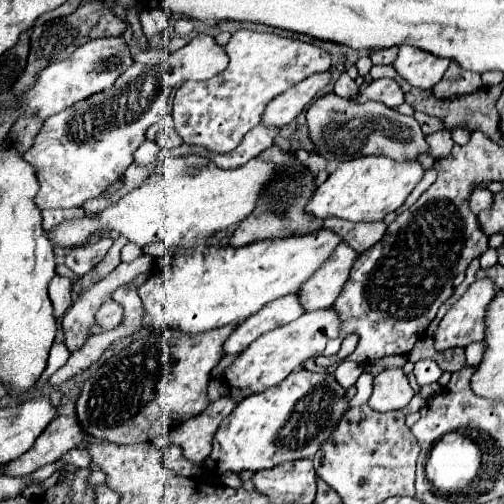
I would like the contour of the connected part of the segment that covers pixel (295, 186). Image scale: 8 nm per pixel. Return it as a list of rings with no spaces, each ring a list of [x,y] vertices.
[[[277,145],[269,147],[259,155],[261,161],[271,161],[275,165],[275,177],[263,187],[257,205],[249,217],[245,217],[237,229],[233,231],[229,245],[231,247],[243,247],[253,241],[261,239],[277,239],[277,237],[289,237],[289,235],[303,235],[311,233],[315,229],[323,227],[323,219],[311,215],[305,211],[305,205],[311,201],[317,185],[315,185],[315,175],[297,159],[295,153],[285,151]]]

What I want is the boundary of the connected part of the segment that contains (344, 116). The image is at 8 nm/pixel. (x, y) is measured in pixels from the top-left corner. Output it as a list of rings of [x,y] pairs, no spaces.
[[[327,93],[307,109],[307,127],[309,139],[313,141],[317,153],[323,155],[327,161],[351,161],[361,153],[383,153],[391,155],[395,161],[403,161],[417,159],[419,153],[427,151],[425,135],[419,123],[413,117],[401,115],[395,109],[377,101],[355,103],[335,93]]]

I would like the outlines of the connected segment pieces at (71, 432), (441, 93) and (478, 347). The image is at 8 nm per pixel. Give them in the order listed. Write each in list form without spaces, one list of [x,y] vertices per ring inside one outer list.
[[[59,415],[51,421],[51,425],[47,425],[43,437],[39,437],[39,441],[35,441],[35,445],[23,453],[23,457],[7,463],[5,473],[11,477],[29,475],[35,469],[57,461],[67,451],[79,447],[85,439],[87,433],[81,429],[81,423],[75,415]]]
[[[455,61],[451,62],[444,76],[445,77],[431,89],[431,93],[433,93],[437,99],[457,99],[457,97],[463,97],[463,95],[469,95],[469,93],[477,91],[479,85],[483,85],[479,73],[465,71],[465,69],[462,69]]]
[[[475,341],[475,343],[469,343],[465,347],[465,355],[467,355],[467,365],[479,365],[483,355],[485,355],[485,341]]]

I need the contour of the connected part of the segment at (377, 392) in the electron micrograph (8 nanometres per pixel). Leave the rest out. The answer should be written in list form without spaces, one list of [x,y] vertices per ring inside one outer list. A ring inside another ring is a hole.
[[[385,369],[373,379],[373,393],[369,397],[369,405],[379,413],[387,413],[407,407],[413,395],[415,391],[411,389],[401,369]]]

